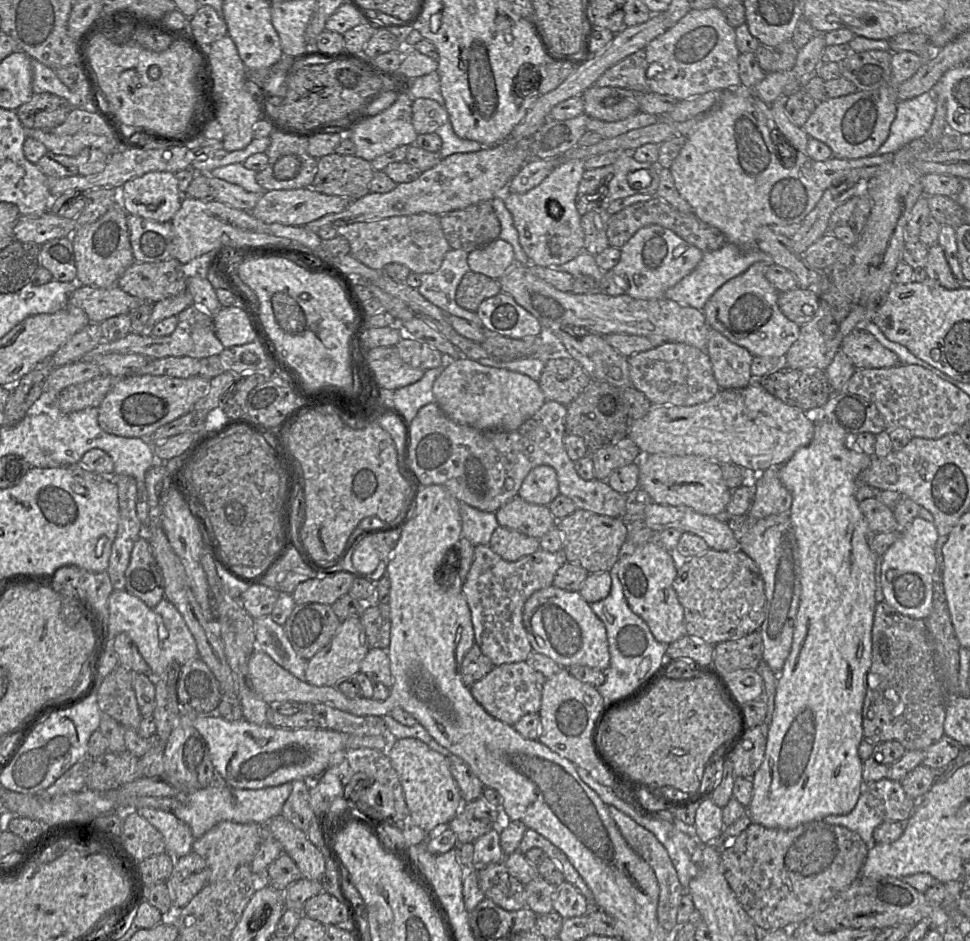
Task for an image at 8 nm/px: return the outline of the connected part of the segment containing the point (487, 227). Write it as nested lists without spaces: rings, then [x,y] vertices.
[[[481,201],[464,209],[449,211],[439,217],[450,248],[461,249],[468,254],[498,239],[501,232],[500,222],[490,201]]]

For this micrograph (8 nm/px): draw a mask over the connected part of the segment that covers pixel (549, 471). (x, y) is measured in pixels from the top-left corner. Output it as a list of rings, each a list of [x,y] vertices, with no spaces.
[[[547,465],[533,468],[523,480],[518,495],[526,502],[547,506],[560,494],[555,470]]]

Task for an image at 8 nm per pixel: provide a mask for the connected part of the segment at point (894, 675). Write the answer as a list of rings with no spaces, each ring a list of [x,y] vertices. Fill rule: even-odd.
[[[886,602],[877,603],[871,631],[872,658],[862,707],[864,739],[873,744],[896,740],[906,750],[923,750],[944,735],[946,698],[936,676],[933,645],[924,620],[905,616]]]

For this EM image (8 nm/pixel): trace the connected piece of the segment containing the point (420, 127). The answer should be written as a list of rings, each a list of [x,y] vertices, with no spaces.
[[[428,98],[412,102],[412,125],[418,135],[434,133],[436,129],[449,122],[445,106]]]

